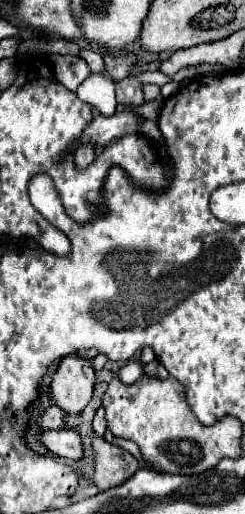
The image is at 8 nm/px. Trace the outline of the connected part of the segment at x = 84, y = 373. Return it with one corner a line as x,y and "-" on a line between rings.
71,353
61,359
51,383
51,397
65,413
81,413
91,401
97,375
91,359

